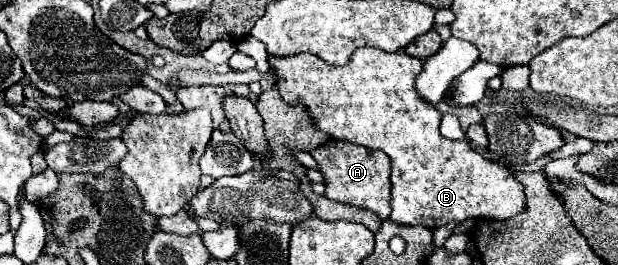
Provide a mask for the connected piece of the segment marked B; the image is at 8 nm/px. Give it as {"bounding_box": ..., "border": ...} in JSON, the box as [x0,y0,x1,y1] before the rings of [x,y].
{"bounding_box":[268,47,526,229],"border":[[[362,47],[354,51],[350,63],[346,65],[326,65],[322,59],[310,53],[298,53],[290,57],[268,57],[270,69],[276,75],[276,87],[282,99],[294,107],[302,105],[308,109],[314,125],[320,127],[334,139],[350,141],[356,145],[364,145],[368,149],[380,149],[392,159],[392,213],[390,219],[394,223],[402,223],[408,227],[428,227],[438,229],[452,221],[464,219],[510,219],[526,209],[526,193],[522,183],[514,179],[514,175],[476,153],[470,143],[452,141],[440,135],[440,111],[424,101],[416,91],[416,77],[422,71],[422,63],[416,57],[406,55],[404,51],[384,53],[382,49]]]}

